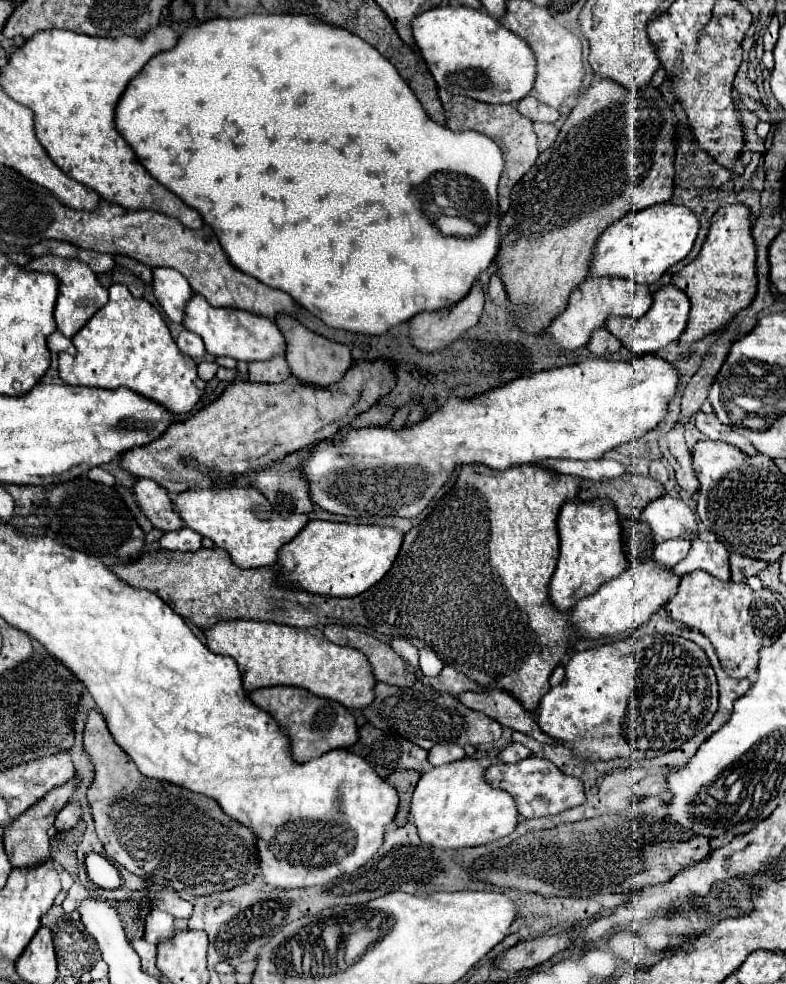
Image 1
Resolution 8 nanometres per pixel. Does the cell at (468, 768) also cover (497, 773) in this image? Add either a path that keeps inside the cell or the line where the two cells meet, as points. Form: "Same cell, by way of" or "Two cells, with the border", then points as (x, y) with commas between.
Two cells, with the border (495, 761), (486, 770), (486, 780), (494, 788), (501, 788), (514, 797), (518, 805), (519, 815)

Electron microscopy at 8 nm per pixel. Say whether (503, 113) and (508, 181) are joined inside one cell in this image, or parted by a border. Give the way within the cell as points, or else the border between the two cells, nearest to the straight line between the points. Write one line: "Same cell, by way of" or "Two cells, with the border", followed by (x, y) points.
Same cell, by way of (511, 182)

